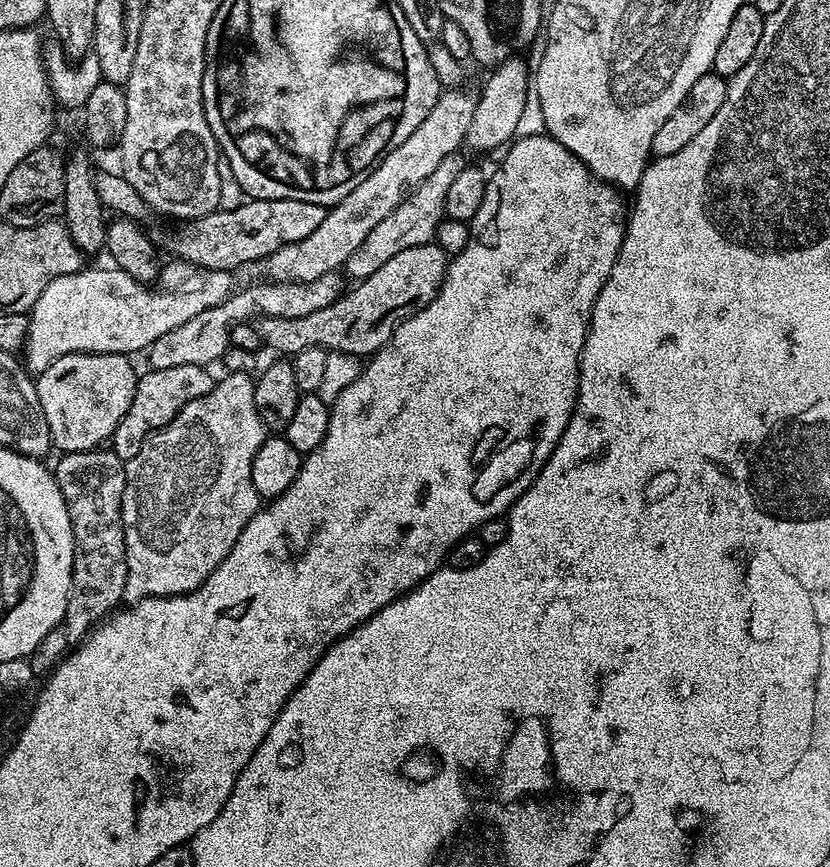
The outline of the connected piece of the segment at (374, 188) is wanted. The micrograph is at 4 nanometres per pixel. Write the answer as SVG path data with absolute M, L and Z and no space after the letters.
M441 91L436 97L434 106L423 113L422 126L418 126L418 130L414 130L414 134L410 134L410 138L403 140L402 146L387 152L386 158L382 158L380 165L359 186L354 186L354 190L350 190L350 194L346 194L346 198L331 205L325 211L318 230L313 230L309 236L302 238L302 242L290 242L290 246L282 246L282 250L270 254L266 261L267 279L282 284L305 284L312 282L314 278L322 278L327 272L343 269L350 254L354 254L354 250L358 250L358 246L362 246L366 234L370 234L370 230L374 230L374 226L378 226L378 222L382 222L391 214L406 199L413 188L417 188L428 178L438 167L438 162L442 162L447 156L455 155L460 150L458 148L464 144L466 134L470 130L470 118L474 118L476 109L476 96L464 91Z

